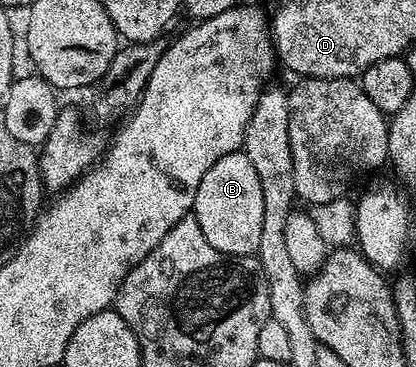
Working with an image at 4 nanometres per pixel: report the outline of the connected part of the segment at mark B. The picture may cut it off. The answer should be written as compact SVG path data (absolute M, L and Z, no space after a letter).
M229 154L208 172L196 188L196 200L192 216L204 232L204 240L225 254L257 255L260 244L260 228L264 224L264 200L258 193L256 168L241 154Z

